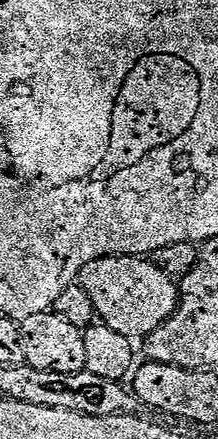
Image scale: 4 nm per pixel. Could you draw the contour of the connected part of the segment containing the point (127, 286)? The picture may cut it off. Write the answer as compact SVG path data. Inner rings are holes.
M106 257L85 266L81 274L82 292L91 301L95 317L117 335L145 339L164 325L179 304L176 282L150 260L142 257Z

